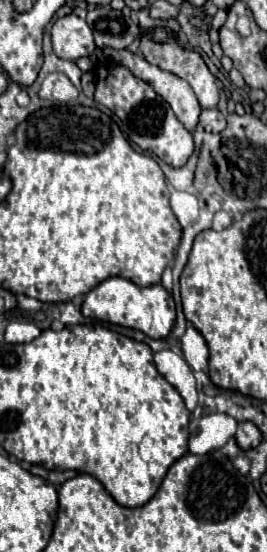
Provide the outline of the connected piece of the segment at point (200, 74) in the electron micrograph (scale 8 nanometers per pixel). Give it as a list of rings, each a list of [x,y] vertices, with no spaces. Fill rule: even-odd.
[[[174,33],[172,39],[168,39],[168,43],[156,43],[152,35],[142,35],[140,51],[148,59],[148,63],[158,65],[160,69],[166,69],[190,83],[204,109],[212,109],[218,105],[220,89],[216,85],[216,77],[208,71],[198,51],[180,47],[180,43],[176,43]]]

